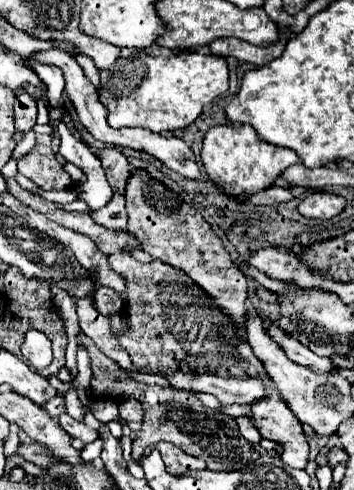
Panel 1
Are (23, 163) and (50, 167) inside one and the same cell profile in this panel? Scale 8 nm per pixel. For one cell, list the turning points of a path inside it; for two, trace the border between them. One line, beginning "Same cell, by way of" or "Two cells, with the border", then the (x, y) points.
Same cell, by way of (36, 170)

